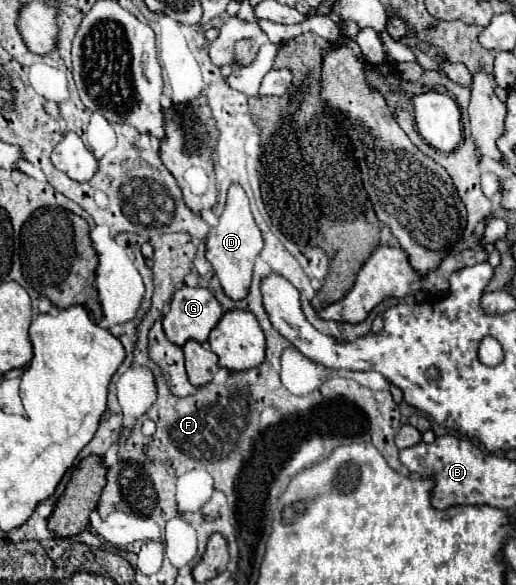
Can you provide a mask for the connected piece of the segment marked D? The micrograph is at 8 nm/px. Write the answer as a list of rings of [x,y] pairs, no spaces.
[[[234,185],[228,191],[228,203],[224,213],[220,215],[220,223],[214,229],[210,229],[210,237],[206,241],[206,259],[212,263],[214,273],[220,279],[222,289],[230,299],[242,301],[248,297],[254,257],[262,251],[262,247],[264,247],[262,233],[252,217],[248,197],[240,185]]]

